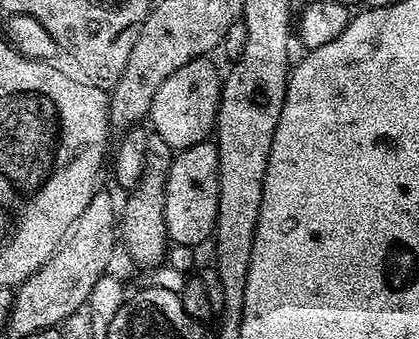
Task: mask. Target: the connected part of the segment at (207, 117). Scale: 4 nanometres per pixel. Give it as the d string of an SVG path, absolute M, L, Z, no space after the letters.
M198 56L186 62L160 86L150 102L147 119L152 120L151 131L162 138L174 150L201 144L213 135L216 112L220 108L222 72L208 56Z

